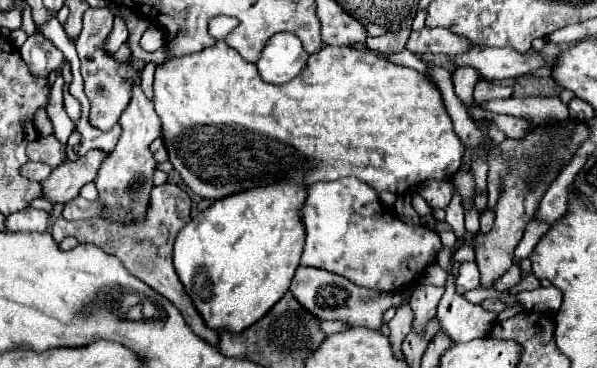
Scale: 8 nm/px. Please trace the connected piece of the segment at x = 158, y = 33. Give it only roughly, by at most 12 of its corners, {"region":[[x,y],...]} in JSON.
{"region":[[150,25],[140,39],[144,51],[156,51],[166,45],[166,33]]}

